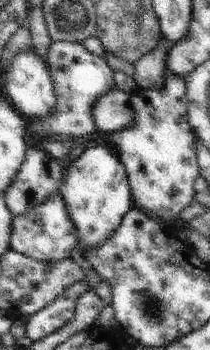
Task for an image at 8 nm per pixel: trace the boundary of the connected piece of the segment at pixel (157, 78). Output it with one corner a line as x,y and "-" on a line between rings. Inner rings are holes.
162,37
152,52
144,54
134,64
132,78
136,86
160,88
163,85
166,73
165,59
168,51
168,40

